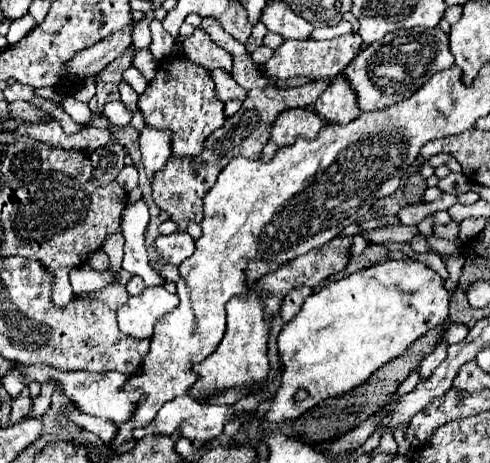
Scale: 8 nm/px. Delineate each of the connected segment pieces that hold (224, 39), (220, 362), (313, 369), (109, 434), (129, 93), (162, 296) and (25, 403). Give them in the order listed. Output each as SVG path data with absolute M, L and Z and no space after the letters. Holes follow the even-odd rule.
M203 18L203 30L211 36L211 40L217 46L221 46L233 54L233 80L237 80L247 90L247 100L243 102L243 108L235 116L227 118L223 128L219 128L217 132L213 132L207 138L205 150L201 156L197 156L195 160L169 158L167 166L161 172L157 172L157 176L153 178L153 184L151 184L153 200L161 210L169 212L169 216L177 224L179 232L185 232L191 222L203 220L203 196L211 190L219 172L231 162L231 158L245 156L245 158L259 160L261 150L269 140L269 132L275 124L275 118L283 110L311 106L319 98L319 94L323 94L325 88L329 86L327 80L317 80L317 82L307 82L307 84L295 86L295 88L279 88L257 72L257 64L251 62L251 56L247 54L245 46L241 42L237 42L233 36L229 36L215 18Z
M249 288L247 296L243 298L231 298L227 302L227 332L215 350L213 356L205 358L203 362L195 364L195 372L199 374L199 380L191 388L191 398L203 400L215 394L221 394L225 388L233 386L251 386L255 382L261 382L269 374L269 358L267 358L267 338L269 338L269 328L265 314L263 314L263 304L259 300L259 294L255 288Z
M413 256L399 258L399 260L385 260L371 268L359 270L347 278L329 282L323 290L311 294L303 302L303 308L295 316L295 320L285 324L281 330L279 348L281 348L281 362L285 366L285 372L281 378L281 388L271 400L271 410L265 414L265 418L269 422L299 418L303 412L317 406L325 398L339 396L343 392L357 388L377 368L401 356L427 330L443 324L449 314L449 298L451 298L451 292L447 292L445 280L433 268L429 268L427 264L419 262ZM301 388L305 388L309 396L297 402L293 396Z
M69 410L69 412L65 412L65 414L67 414L67 418L69 418L71 422L75 422L77 426L81 426L83 430L89 430L89 432L97 434L105 444L111 444L111 442L115 440L117 426L115 426L111 420L107 420L107 418L93 418L93 416L83 414L83 412L79 412L79 410Z
M119 86L119 90L121 90L121 102L131 110L131 114L135 114L137 112L137 106L135 106L137 94L135 94L135 90L131 86Z
M163 286L145 288L141 296L131 296L125 306L117 310L119 330L133 338L151 338L155 322L177 308L179 296L167 292Z
M17 396L17 398L13 400L11 422L19 422L19 420L23 420L23 418L29 414L29 408L31 408L31 398L23 398L23 396Z

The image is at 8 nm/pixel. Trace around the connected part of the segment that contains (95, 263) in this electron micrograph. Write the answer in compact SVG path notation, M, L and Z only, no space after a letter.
M97 250L97 252L89 254L89 264L95 270L107 270L109 268L109 258L107 258L107 254L103 254L103 250Z

